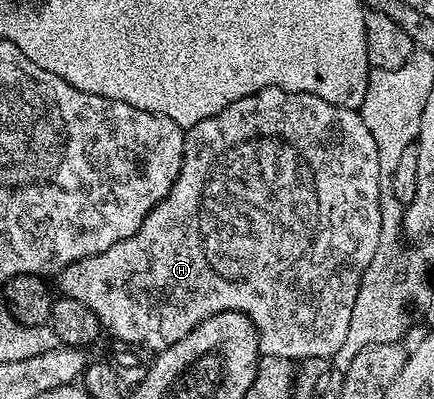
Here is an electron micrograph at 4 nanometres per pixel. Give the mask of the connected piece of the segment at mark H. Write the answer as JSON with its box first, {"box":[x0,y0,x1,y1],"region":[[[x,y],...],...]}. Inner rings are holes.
{"box":[59,86,382,360],"region":[[[267,86],[250,96],[242,96],[242,100],[222,108],[222,112],[187,127],[182,168],[168,197],[153,208],[150,216],[146,216],[142,228],[138,228],[134,236],[114,244],[114,248],[106,248],[106,252],[78,260],[60,271],[59,293],[63,297],[86,304],[86,308],[90,308],[90,312],[98,316],[101,327],[107,333],[109,330],[114,337],[124,341],[121,343],[132,348],[143,348],[145,351],[152,350],[151,352],[165,350],[170,348],[170,344],[182,340],[182,336],[186,336],[194,327],[200,326],[202,320],[218,312],[240,310],[252,321],[252,327],[260,340],[261,355],[282,356],[293,360],[333,358],[338,348],[346,344],[350,312],[354,312],[354,300],[358,300],[360,281],[380,247],[380,181],[382,175],[378,164],[378,148],[357,111],[335,106],[313,94],[295,94],[289,90]]]}

